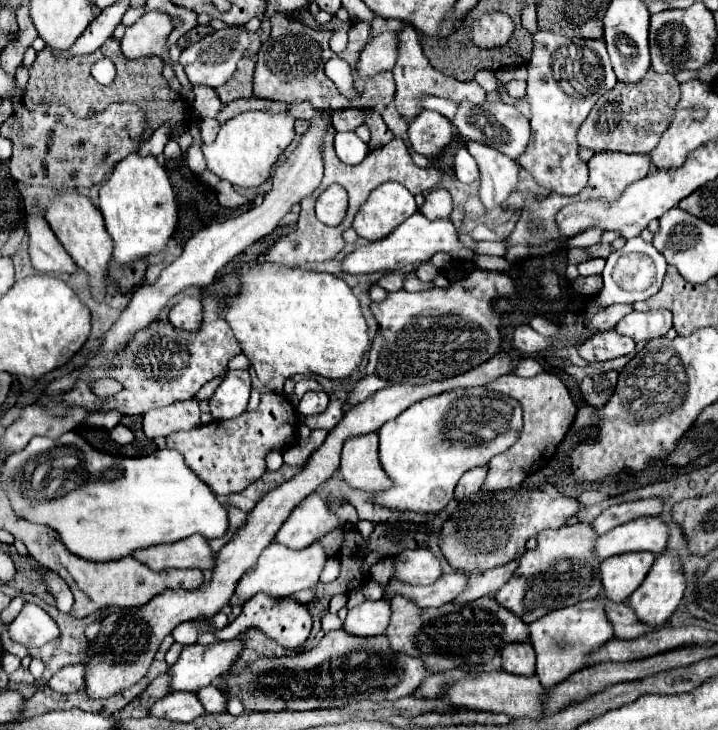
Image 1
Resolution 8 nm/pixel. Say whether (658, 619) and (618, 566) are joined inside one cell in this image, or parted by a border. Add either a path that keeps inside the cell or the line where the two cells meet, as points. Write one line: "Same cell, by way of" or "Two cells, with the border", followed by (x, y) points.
Two cells, with the border (629, 598), (633, 591), (636, 591), (637, 587), (645, 580), (647, 573), (649, 573), (655, 562), (656, 556)

